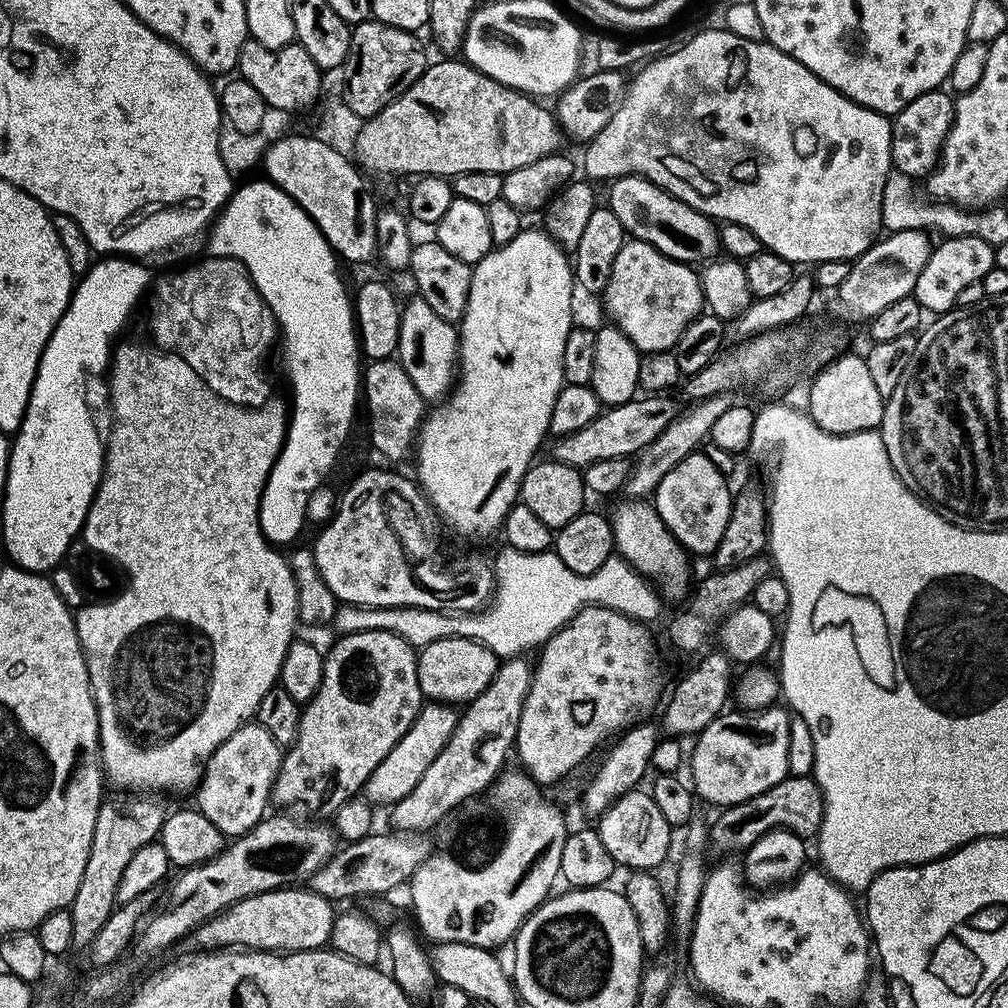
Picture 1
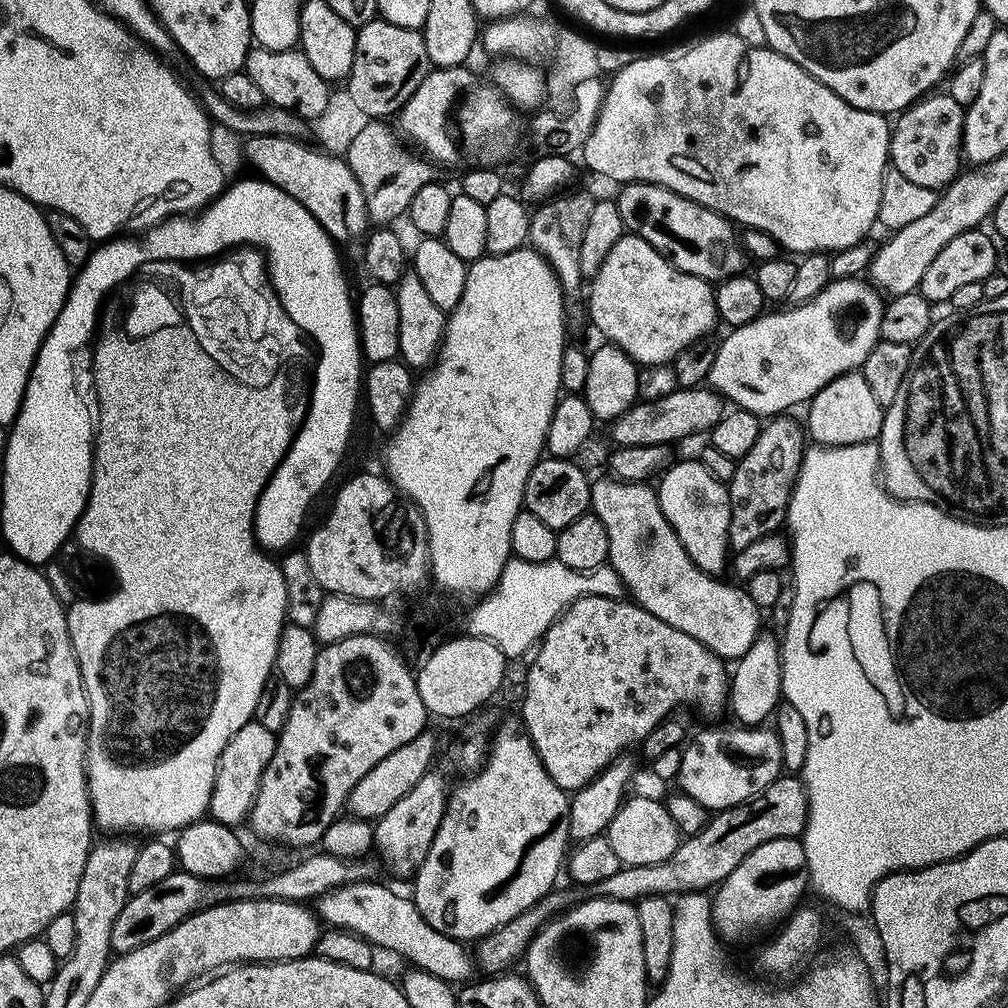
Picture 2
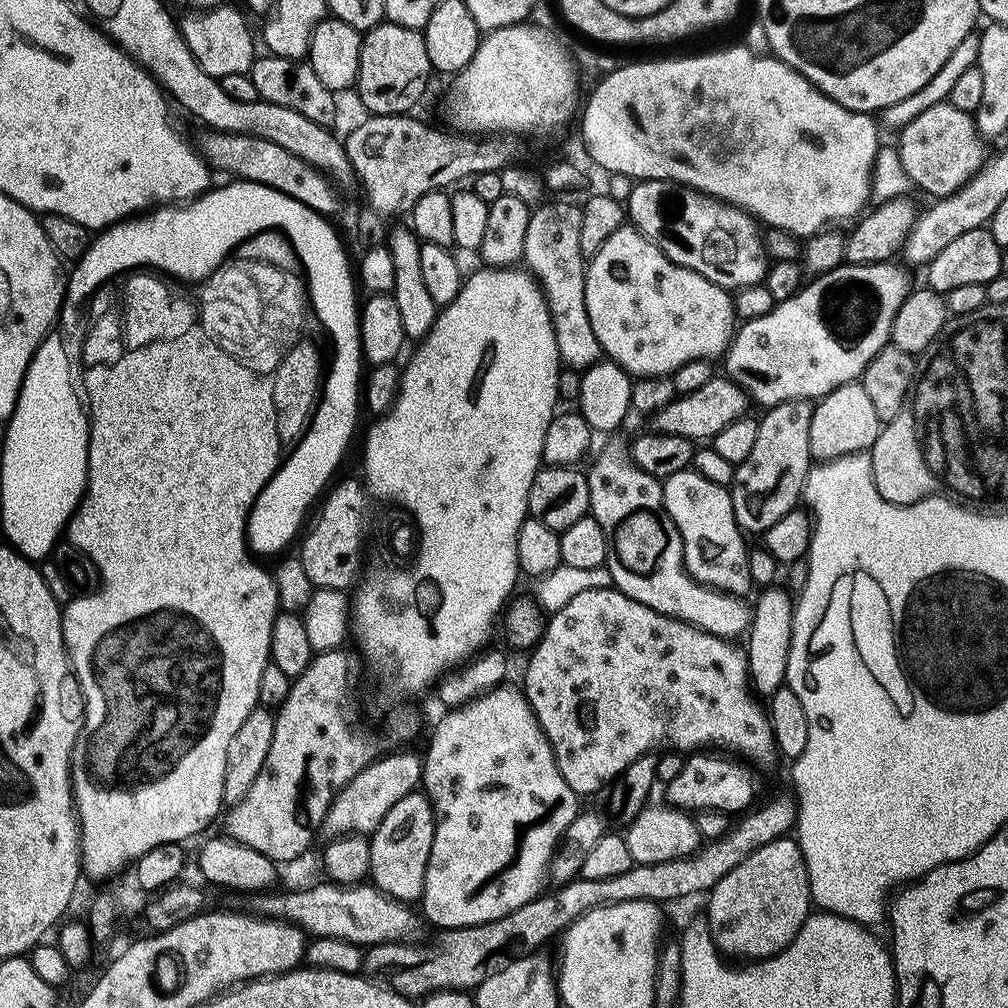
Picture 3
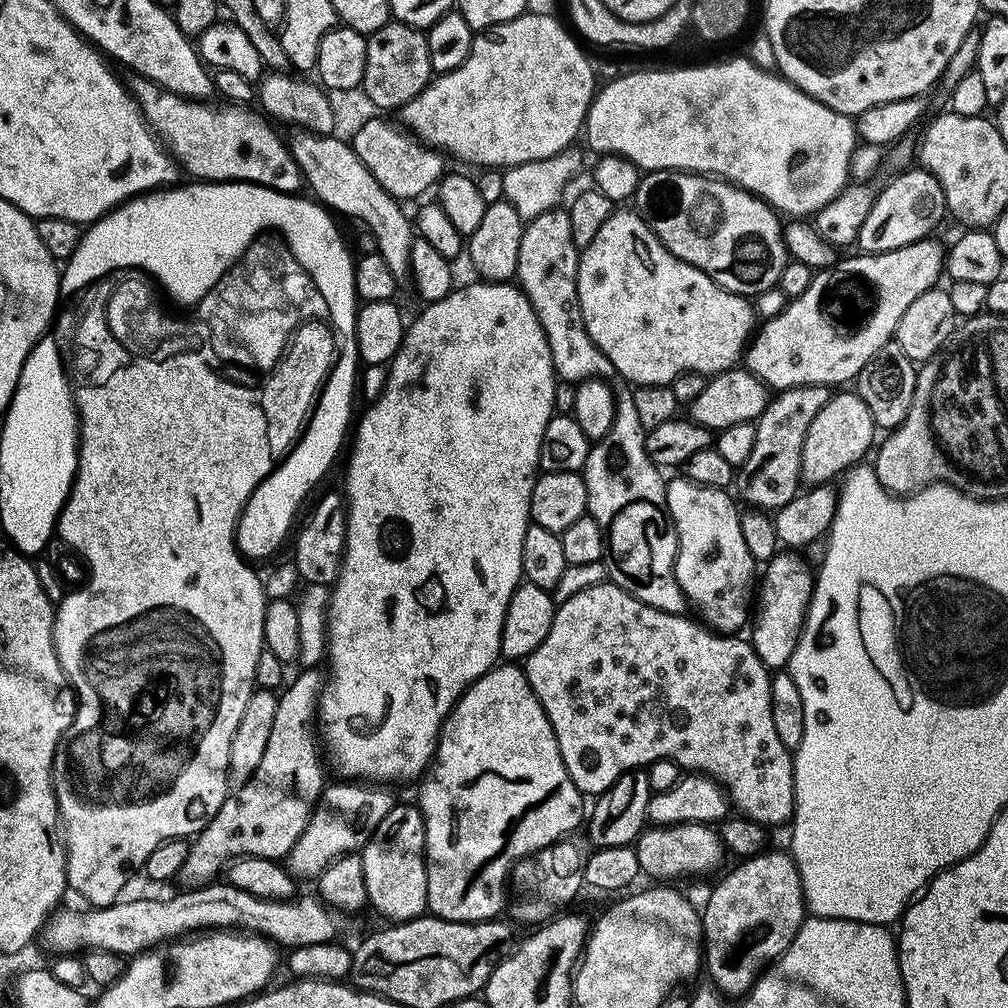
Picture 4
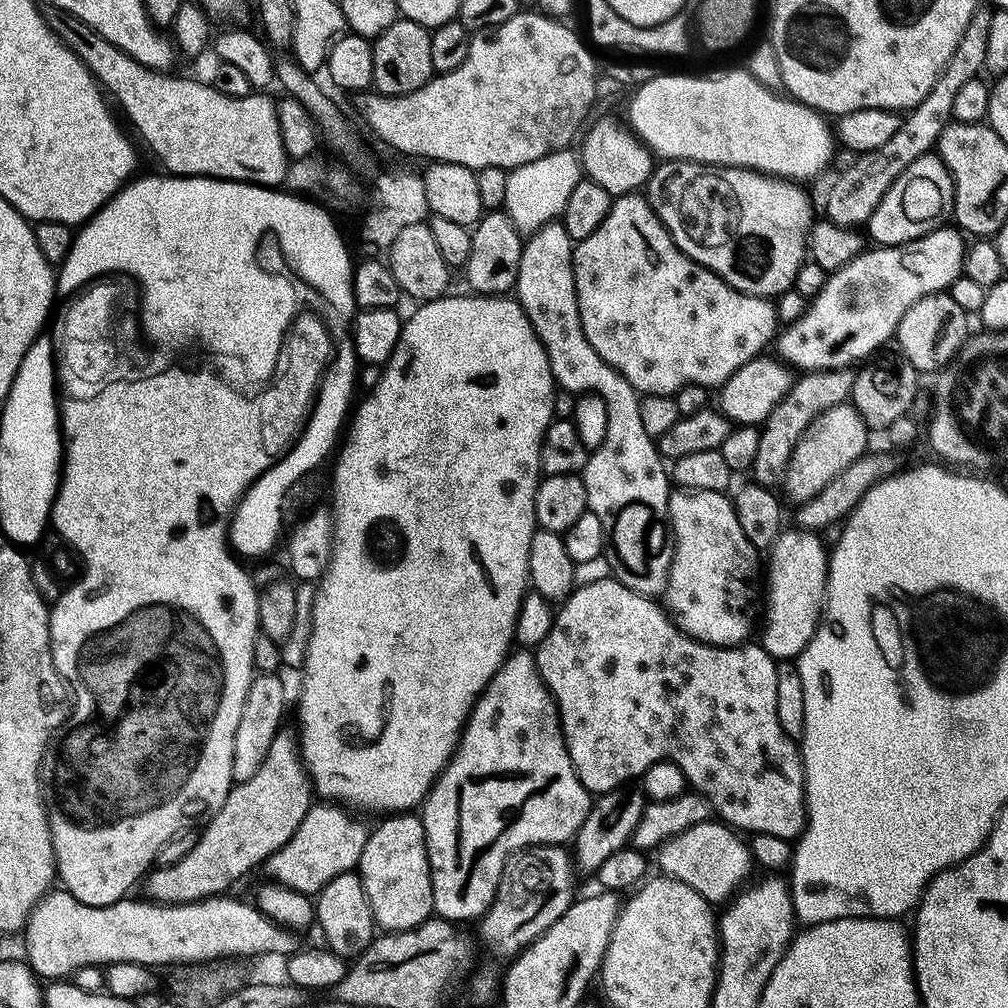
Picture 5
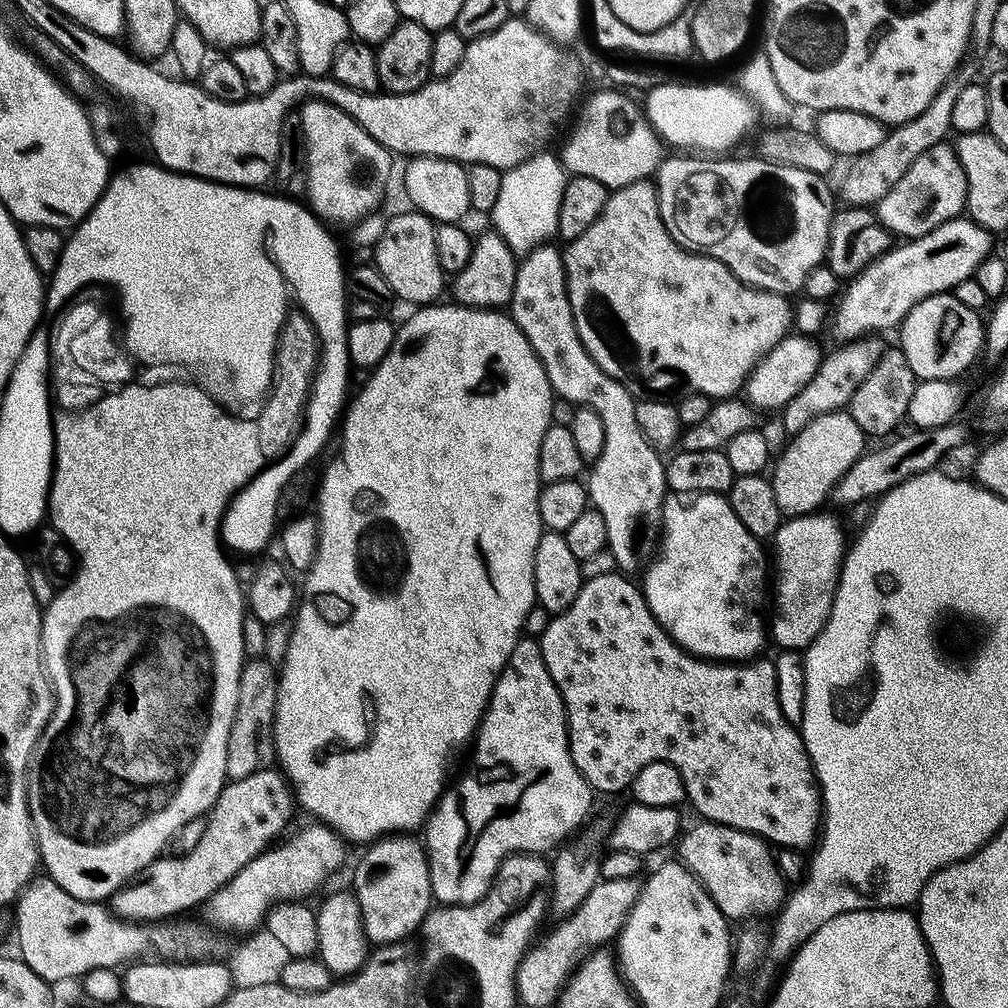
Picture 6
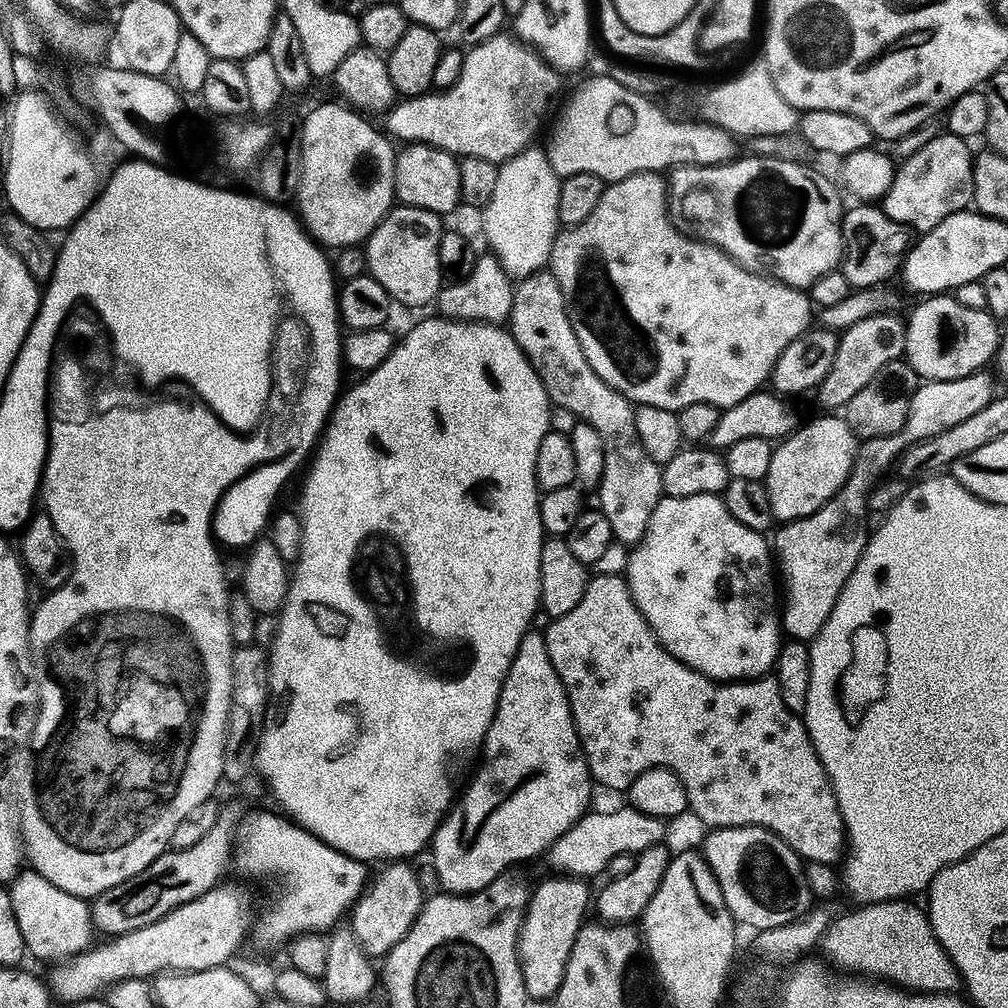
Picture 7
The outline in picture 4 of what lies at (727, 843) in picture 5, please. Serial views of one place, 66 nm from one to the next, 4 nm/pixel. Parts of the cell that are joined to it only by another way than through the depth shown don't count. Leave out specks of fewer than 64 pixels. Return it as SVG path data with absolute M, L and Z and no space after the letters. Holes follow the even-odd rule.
M674 824L671 826L648 826L645 827L643 832L635 839L634 847L638 854L638 866L640 867L641 873L645 877L647 876L700 876L703 872L708 872L711 868L716 868L720 864L720 859L726 856L726 845L723 840L720 839L719 831L715 827L707 824Z

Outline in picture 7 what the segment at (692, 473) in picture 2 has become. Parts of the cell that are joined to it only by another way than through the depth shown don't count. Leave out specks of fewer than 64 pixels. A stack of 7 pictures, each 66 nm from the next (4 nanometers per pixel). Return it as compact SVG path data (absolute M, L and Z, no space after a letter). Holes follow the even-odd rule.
M698 494L694 498L674 498L661 495L654 514L650 514L650 522L646 526L646 534L640 539L628 554L628 570L626 579L628 588L632 592L634 602L638 610L646 618L646 622L652 628L652 633L660 639L660 645L674 658L678 658L686 666L694 671L702 673L709 680L721 682L735 682L738 680L757 680L759 676L769 675L776 667L776 659L780 653L782 643L782 612L778 607L778 584L772 581L774 576L774 552L766 541L765 533L750 530L750 526L744 526L726 510L723 499L720 496L707 496Z

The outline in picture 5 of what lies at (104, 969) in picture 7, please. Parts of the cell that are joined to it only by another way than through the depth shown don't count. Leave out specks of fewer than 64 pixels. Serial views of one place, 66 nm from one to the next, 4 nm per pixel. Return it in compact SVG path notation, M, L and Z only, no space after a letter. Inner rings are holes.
M335 802L313 803L306 818L298 822L298 830L290 834L290 842L286 842L286 846L279 848L266 861L267 879L285 884L290 890L298 890L304 896L315 897L332 879L353 871L362 858L362 850L370 833L369 826L356 816L359 815Z

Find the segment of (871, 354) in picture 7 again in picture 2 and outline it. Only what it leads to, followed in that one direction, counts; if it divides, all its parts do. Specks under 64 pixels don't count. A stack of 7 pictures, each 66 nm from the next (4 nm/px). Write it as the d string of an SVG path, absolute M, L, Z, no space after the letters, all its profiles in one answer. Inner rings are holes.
M779 414L763 421L758 442L750 446L750 454L736 461L734 478L727 481L730 510L728 543L739 550L758 542L763 536L775 533L781 527L782 513L792 497L792 488L800 473L800 464L806 451L806 432L792 414Z

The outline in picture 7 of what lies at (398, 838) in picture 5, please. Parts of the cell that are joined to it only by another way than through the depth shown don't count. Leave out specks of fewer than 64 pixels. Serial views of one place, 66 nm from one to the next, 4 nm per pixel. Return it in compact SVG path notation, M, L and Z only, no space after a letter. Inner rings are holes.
M393 861L383 865L377 875L368 882L350 912L351 935L361 949L369 955L383 956L406 934L414 922L424 901L422 886L417 874L407 865L407 861Z

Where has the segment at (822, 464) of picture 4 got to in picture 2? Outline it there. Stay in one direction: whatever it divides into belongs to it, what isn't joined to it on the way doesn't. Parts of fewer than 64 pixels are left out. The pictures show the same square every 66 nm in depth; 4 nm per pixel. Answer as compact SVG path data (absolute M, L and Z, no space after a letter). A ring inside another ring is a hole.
M859 371L845 372L830 381L818 394L813 396L808 408L806 432L817 445L839 446L841 444L868 444L875 441L882 430L885 409L874 398L866 378Z

